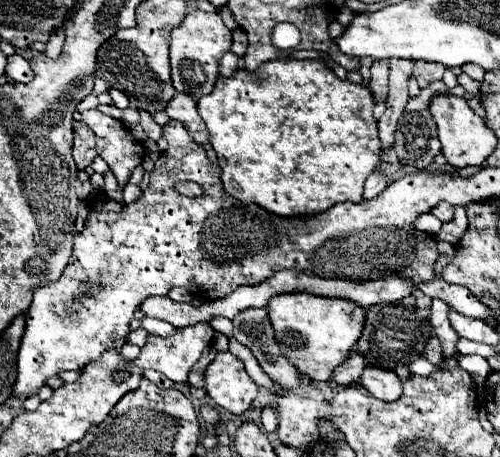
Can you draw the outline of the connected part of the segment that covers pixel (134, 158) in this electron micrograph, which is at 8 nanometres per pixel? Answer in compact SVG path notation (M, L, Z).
M98 109L84 111L82 121L96 135L96 151L114 171L120 185L126 185L134 167L144 159L144 147L134 135L114 117L100 113Z

